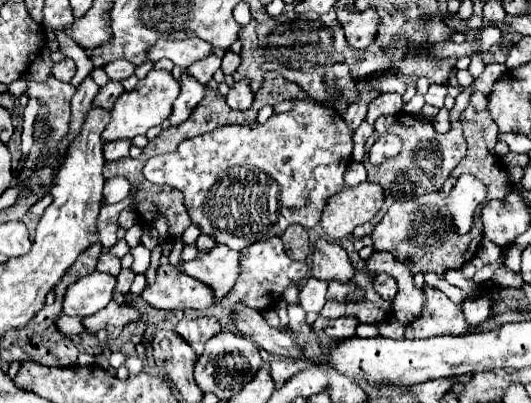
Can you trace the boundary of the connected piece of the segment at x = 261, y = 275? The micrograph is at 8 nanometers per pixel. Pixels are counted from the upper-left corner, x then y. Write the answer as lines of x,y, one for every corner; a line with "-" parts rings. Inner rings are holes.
269,238
269,240
259,240
257,244
251,244
249,248
241,250
241,272
239,278
233,286
233,290
221,300
223,308
233,308
237,302
243,302
251,308
263,310
271,306
273,300
279,300
283,290
293,284
293,282
303,282
309,272
309,266
305,262
293,262
283,250
281,238

